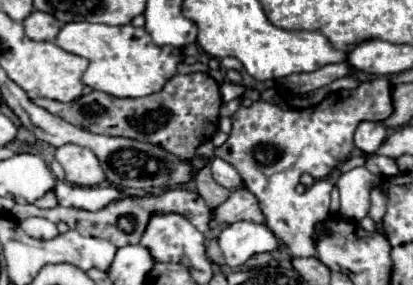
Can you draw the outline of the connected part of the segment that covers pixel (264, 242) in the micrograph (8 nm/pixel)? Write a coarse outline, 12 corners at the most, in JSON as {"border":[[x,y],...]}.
{"border":[[234,222],[218,236],[228,266],[280,246],[264,224]]}

